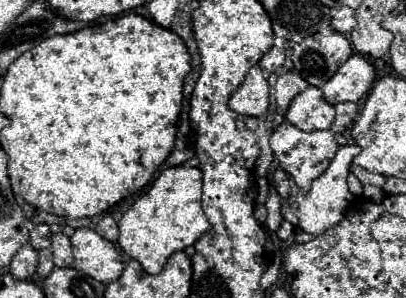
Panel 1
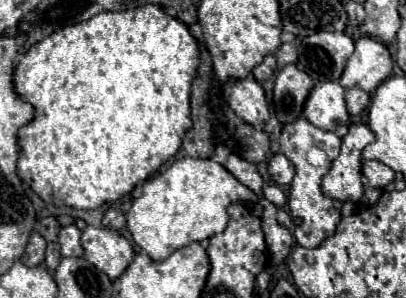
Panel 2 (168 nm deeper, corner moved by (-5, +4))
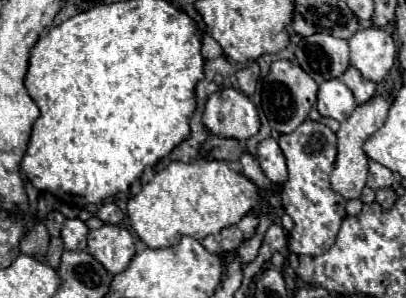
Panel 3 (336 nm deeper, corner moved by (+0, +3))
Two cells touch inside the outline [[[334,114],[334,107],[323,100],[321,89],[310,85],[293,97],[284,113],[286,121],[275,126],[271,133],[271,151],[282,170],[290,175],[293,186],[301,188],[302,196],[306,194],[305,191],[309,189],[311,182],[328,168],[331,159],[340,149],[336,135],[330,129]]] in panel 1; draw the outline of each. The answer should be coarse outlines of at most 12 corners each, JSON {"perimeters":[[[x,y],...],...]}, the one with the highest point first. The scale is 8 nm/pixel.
{"perimeters":[[[310,85],[284,116],[298,130],[330,129],[334,107]],[[286,121],[269,143],[302,196],[340,149],[331,129]]]}

